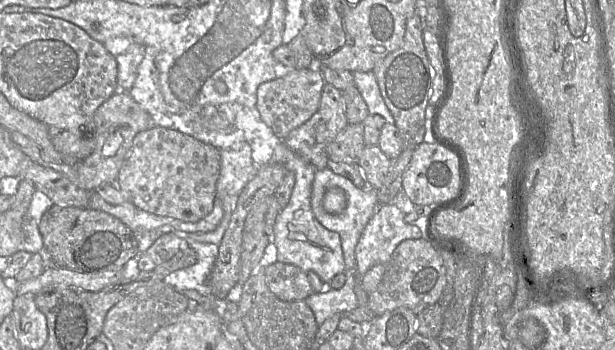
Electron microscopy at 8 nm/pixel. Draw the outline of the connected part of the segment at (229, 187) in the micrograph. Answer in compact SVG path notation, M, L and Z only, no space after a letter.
M247 142L234 144L231 149L220 150L220 172L216 183L216 198L223 208L223 217L217 228L210 232L188 232L164 225L162 232L173 233L185 240L212 243L219 246L230 223L238 198L248 182L256 174L252 150Z

